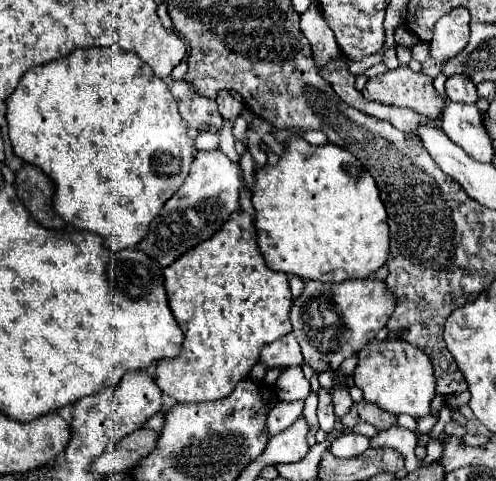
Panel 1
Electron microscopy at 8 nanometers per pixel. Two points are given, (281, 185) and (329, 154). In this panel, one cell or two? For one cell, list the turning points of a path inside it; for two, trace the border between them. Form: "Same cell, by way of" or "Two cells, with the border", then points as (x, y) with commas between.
Same cell, by way of (307, 167)

